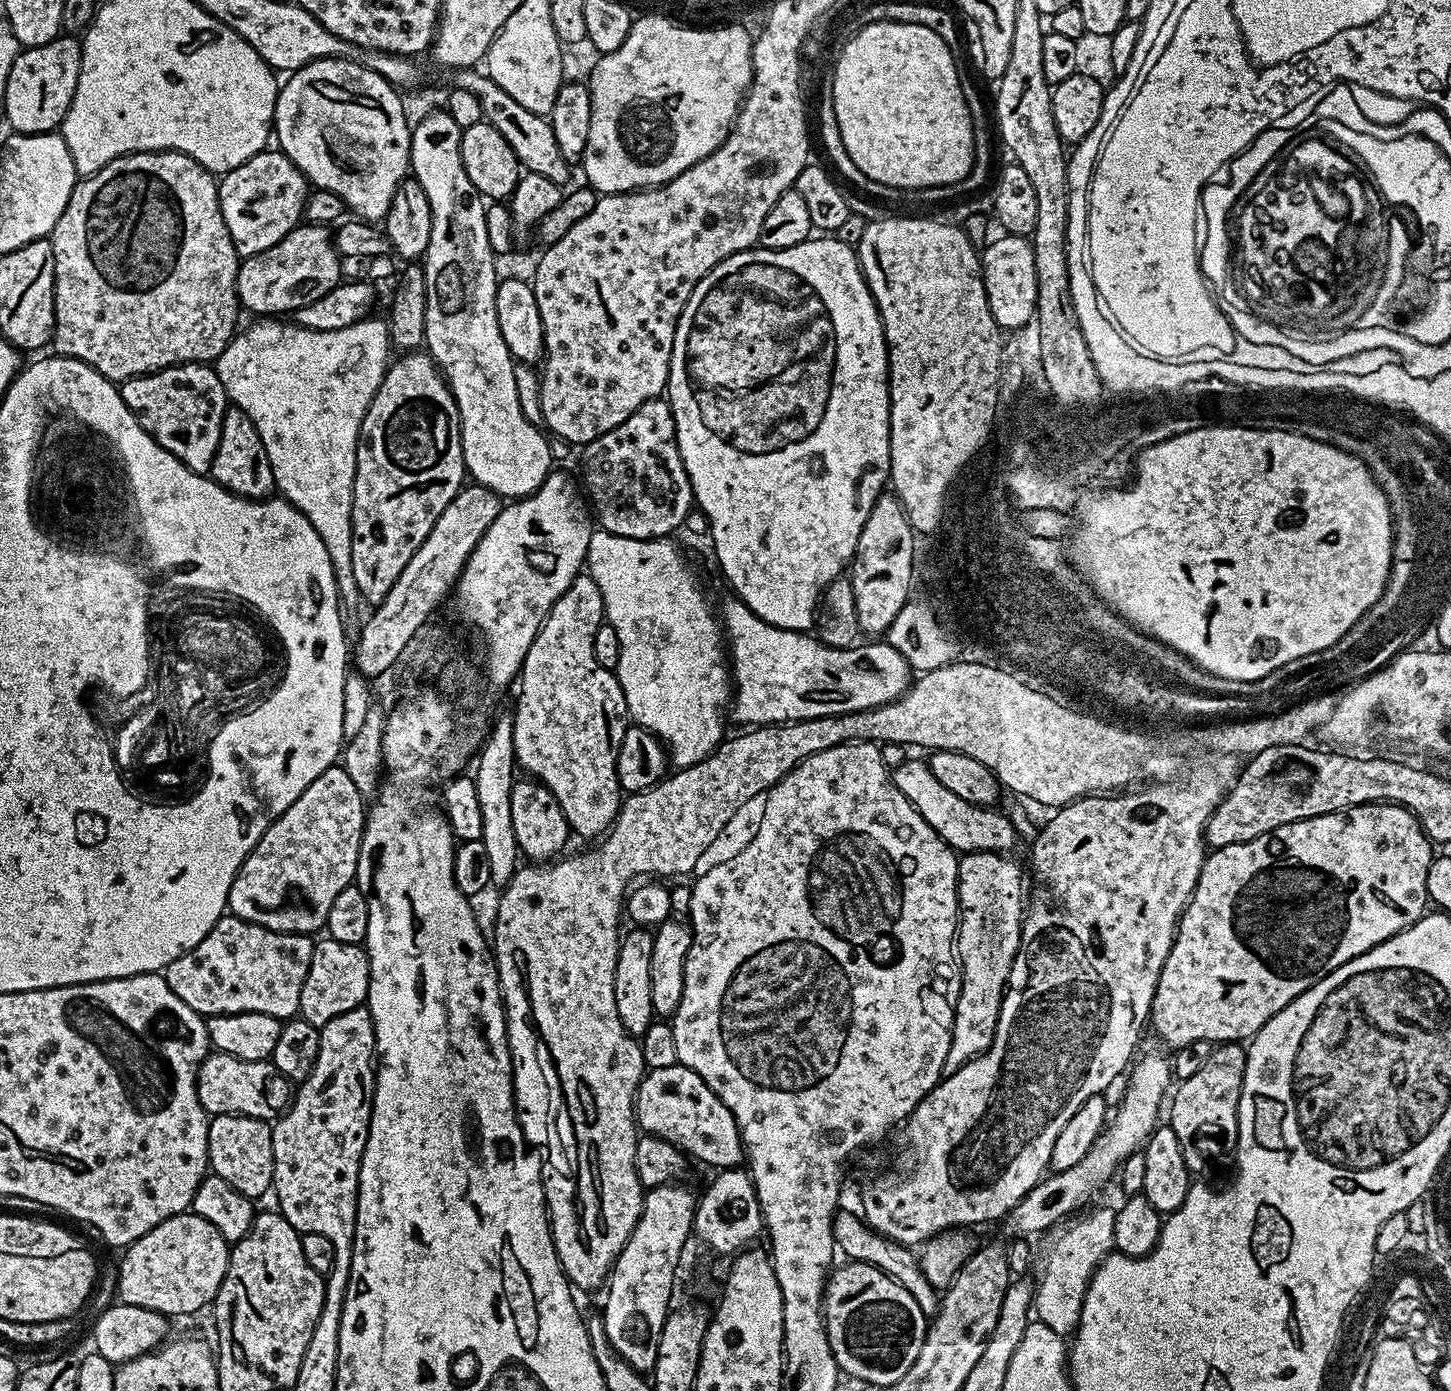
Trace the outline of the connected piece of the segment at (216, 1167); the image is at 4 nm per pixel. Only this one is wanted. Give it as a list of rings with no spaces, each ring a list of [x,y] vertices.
[[[214,1116],[208,1122],[208,1162],[215,1175],[226,1178],[234,1190],[259,1198],[272,1188],[274,1142],[272,1124],[249,1116]]]

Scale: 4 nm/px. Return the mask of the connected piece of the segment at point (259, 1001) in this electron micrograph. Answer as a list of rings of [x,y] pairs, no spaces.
[[[231,914],[220,920],[186,954],[162,969],[164,981],[201,1016],[239,1012],[270,1014],[283,1022],[300,1011],[302,982],[310,970],[314,940],[302,932],[275,932]]]

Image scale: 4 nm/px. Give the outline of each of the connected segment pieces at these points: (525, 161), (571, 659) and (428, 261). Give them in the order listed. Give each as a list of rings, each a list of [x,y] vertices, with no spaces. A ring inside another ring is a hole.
[[[462,68],[455,73],[455,76],[455,87],[470,90],[470,94],[478,98],[484,111],[484,120],[492,124],[494,130],[498,130],[498,134],[506,138],[506,142],[510,142],[510,150],[514,150],[524,172],[542,174],[542,178],[550,178],[550,182],[561,186],[567,185],[570,162],[562,158],[558,142],[554,142],[552,125],[545,117],[534,114],[526,110],[526,106],[514,102],[514,98],[510,98],[510,94],[506,94],[506,90],[502,90],[502,86],[495,84],[483,71],[476,68]]]
[[[577,576],[558,602],[554,602],[526,654],[518,677],[520,693],[516,696],[516,712],[511,713],[519,771],[545,784],[550,794],[558,798],[558,806],[575,835],[577,832],[580,836],[595,838],[603,837],[611,829],[622,803],[622,789],[616,777],[616,754],[620,751],[628,716],[615,671],[598,666],[598,658],[594,658],[594,634],[605,620],[602,590],[598,590],[591,576]]]
[[[436,108],[432,110],[422,121],[417,122],[412,128],[411,138],[411,158],[409,160],[409,169],[413,179],[419,182],[422,190],[426,193],[427,201],[430,202],[431,210],[431,230],[430,242],[427,244],[427,250],[422,258],[424,267],[425,284],[427,286],[426,294],[426,312],[425,312],[425,336],[424,344],[429,356],[435,360],[440,371],[444,373],[444,379],[448,381],[448,389],[452,391],[454,402],[458,406],[458,414],[460,415],[460,437],[462,438],[462,454],[464,455],[464,466],[467,475],[471,477],[475,483],[486,486],[490,490],[494,490],[502,498],[523,498],[537,492],[542,486],[542,482],[553,471],[554,461],[551,450],[549,448],[549,437],[537,425],[532,424],[523,416],[522,407],[519,406],[518,391],[514,382],[514,368],[510,350],[506,346],[506,342],[502,338],[502,330],[498,330],[498,318],[496,317],[496,292],[498,288],[498,275],[496,276],[496,253],[490,246],[490,240],[486,233],[486,216],[485,210],[487,203],[485,197],[481,195],[477,187],[470,182],[469,175],[466,174],[465,167],[462,166],[461,154],[461,134],[463,129],[460,128],[454,118],[451,118],[447,110]]]

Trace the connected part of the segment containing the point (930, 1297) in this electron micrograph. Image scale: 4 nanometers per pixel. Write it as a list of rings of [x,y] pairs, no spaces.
[[[844,1210],[837,1211],[835,1218],[832,1219],[832,1237],[836,1240],[837,1249],[841,1253],[845,1252],[849,1261],[869,1264],[882,1270],[890,1278],[894,1278],[894,1282],[898,1282],[898,1286],[910,1290],[914,1302],[918,1302],[918,1306],[922,1306],[924,1316],[931,1318],[936,1315],[938,1290],[928,1281],[926,1274],[922,1274],[917,1253],[911,1247],[883,1236],[870,1227],[857,1213],[855,1216],[854,1213],[844,1212]]]

